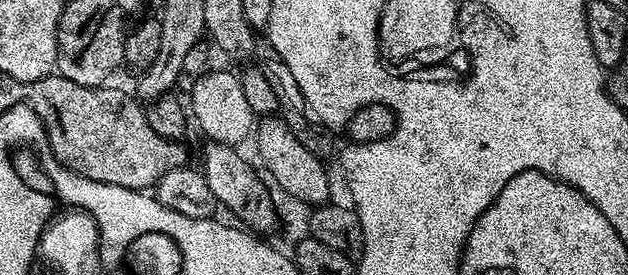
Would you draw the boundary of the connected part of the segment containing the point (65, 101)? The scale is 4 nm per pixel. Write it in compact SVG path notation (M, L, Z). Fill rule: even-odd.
M51 73L31 83L23 83L17 88L19 100L30 104L46 130L48 151L53 158L59 159L69 171L88 177L92 181L104 181L108 185L120 185L128 189L146 191L177 167L187 166L186 151L178 141L160 137L148 121L143 104L133 94L125 95L111 85L89 87L76 85L64 76Z

